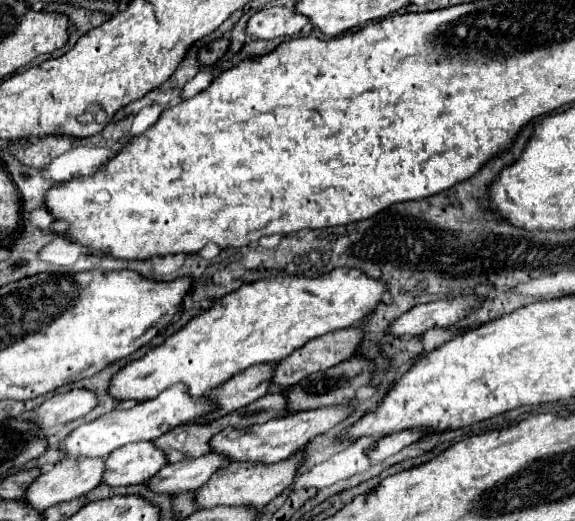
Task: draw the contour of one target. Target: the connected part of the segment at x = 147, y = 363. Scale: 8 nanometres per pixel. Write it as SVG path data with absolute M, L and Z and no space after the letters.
M336 268L322 276L276 276L268 280L258 280L244 284L232 294L214 300L214 304L190 320L180 332L170 336L162 346L150 350L144 358L130 362L122 368L110 382L110 394L118 400L148 400L160 394L162 390L182 382L188 386L192 396L208 394L212 388L218 388L234 374L244 372L252 364L260 362L280 362L284 356L290 356L296 348L302 348L308 340L318 336L350 328L360 324L370 312L382 304L382 296L388 292L382 280L372 280L368 274L352 268Z

